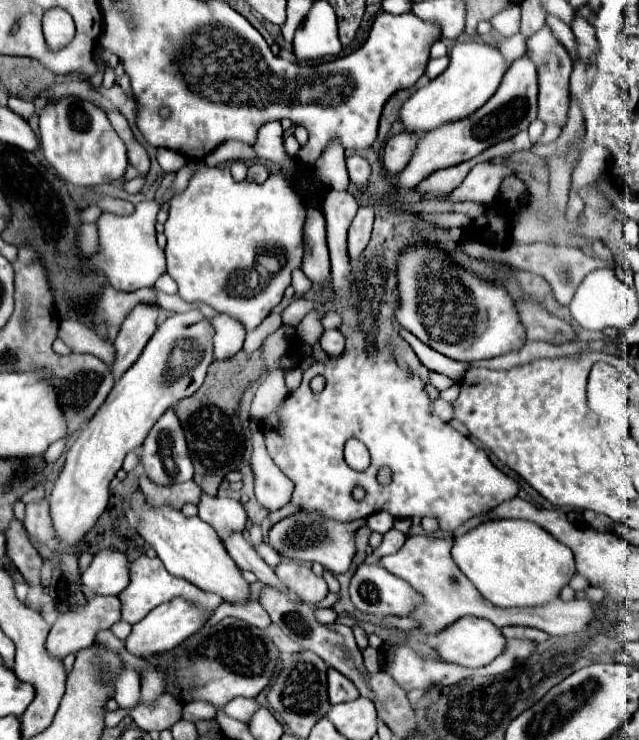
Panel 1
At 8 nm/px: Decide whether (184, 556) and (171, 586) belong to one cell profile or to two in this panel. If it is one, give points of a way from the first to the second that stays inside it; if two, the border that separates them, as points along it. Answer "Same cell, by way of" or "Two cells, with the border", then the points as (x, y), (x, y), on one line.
Two cells, with the border (157, 556), (168, 570), (168, 573), (189, 581), (192, 585), (205, 592), (215, 593), (224, 602)

